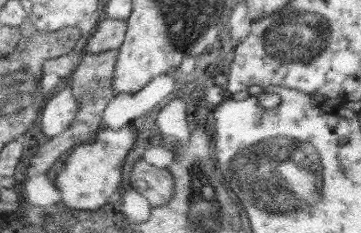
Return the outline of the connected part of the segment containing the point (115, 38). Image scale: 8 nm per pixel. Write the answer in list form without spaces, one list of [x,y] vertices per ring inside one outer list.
[[[104,16],[92,31],[86,44],[86,52],[101,54],[107,51],[117,51],[124,41],[126,26],[126,21]]]

